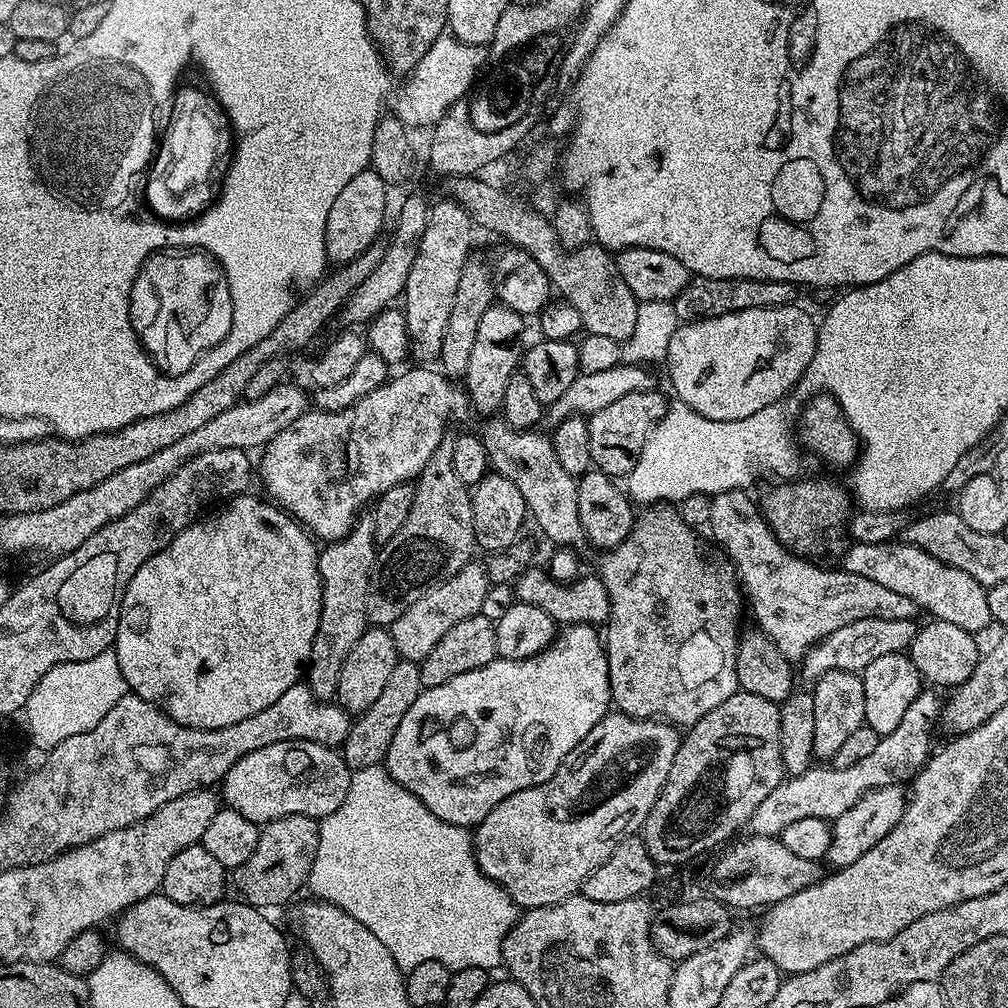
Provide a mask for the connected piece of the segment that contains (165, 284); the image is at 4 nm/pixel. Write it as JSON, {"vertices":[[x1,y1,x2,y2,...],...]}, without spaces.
{"vertices":[[157,250,148,257,136,276,130,290,130,322,136,337,159,372,166,376,181,376,198,362,204,352,210,351,232,325,232,295,226,274,220,264,203,250]]}

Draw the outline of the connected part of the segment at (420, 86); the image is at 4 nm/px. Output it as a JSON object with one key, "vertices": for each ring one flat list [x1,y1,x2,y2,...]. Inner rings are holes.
{"vertices":[[451,34,440,36,412,69,408,78,412,80,406,81,400,92,400,101,396,104,397,110,395,109,399,119,409,126,435,126,454,102,465,99,473,91,476,71,484,64,484,52,481,45,463,44]]}

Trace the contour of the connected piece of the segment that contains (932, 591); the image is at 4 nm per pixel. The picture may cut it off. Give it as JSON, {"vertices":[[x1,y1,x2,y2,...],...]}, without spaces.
{"vertices":[[903,542,853,543,845,549,841,559,843,560,840,566,843,571,869,578,891,591,905,595,915,602,919,609,930,612,933,619,951,622,973,634,978,634,988,624,991,625,987,589,971,578,970,574,948,563,939,562,938,558,920,547]]}

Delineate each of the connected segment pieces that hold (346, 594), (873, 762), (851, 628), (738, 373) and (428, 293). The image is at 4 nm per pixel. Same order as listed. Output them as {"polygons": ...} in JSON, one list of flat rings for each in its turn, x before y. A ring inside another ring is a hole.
{"polygons":[[[368,518,357,520,350,534,325,543,319,549,322,614,318,618,318,634,314,634,314,646,306,665,306,683,317,700,331,701,335,697,342,662,346,662,346,654,354,650,354,642,358,642,365,628,369,627,366,594,377,551,374,526]],[[921,690,906,710,902,722,898,722,898,727,880,737,874,754,845,768,813,766,804,772,789,775,781,784,774,786,773,792,758,805,758,810,754,810,747,822,751,835,779,837,786,826,802,818,822,818,833,822,868,791,911,781,933,755,932,735,938,732,942,700,935,696,935,691,928,691,932,690]],[[858,618,858,622,850,622,839,630,834,630,826,638,822,638,804,655,798,672,805,676,809,682,819,680,822,674,832,670,846,670,857,674,863,673,870,662,882,658,885,654,904,652,911,649,912,640,916,637,918,624,915,619,902,618]],[[795,303,738,310,734,314,722,314,718,318,706,318,684,322,674,330,670,340,666,367,672,379,675,399,690,406,702,418,718,422,734,422,758,414,766,406,783,400,795,389,796,383,804,377,806,366,816,353,817,321,804,308,796,308]],[[445,198,431,205,428,210,426,230,420,239,418,254,414,254,414,266,406,277,402,293,402,311,408,328,410,356,416,362,432,362,442,350,442,334,446,334,446,321,450,318,450,306,454,306,454,293,458,290,458,278,462,278,462,266,470,259,472,248,472,217,460,204]]]}

